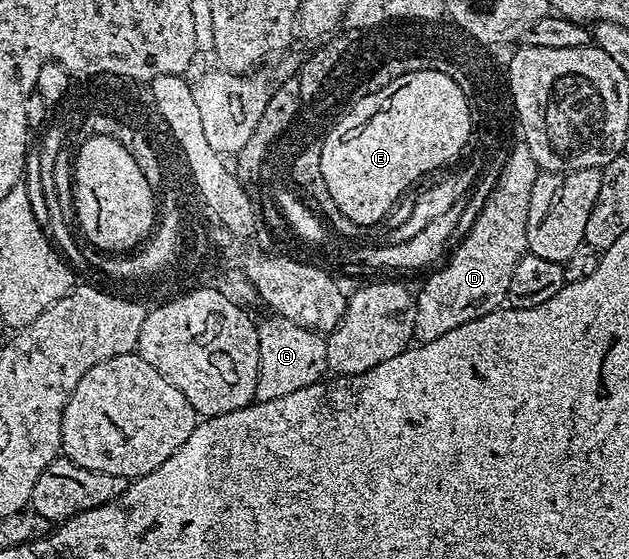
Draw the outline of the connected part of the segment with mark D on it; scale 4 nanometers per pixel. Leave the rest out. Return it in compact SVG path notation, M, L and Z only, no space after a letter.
M525 144L517 145L509 147L486 203L479 208L462 243L453 247L454 255L452 250L445 259L446 266L439 265L423 284L422 291L417 291L414 337L419 343L436 340L444 332L460 328L460 324L503 309L512 272L516 272L516 264L528 252L528 200L532 200L532 184L540 173L532 152L528 152Z

